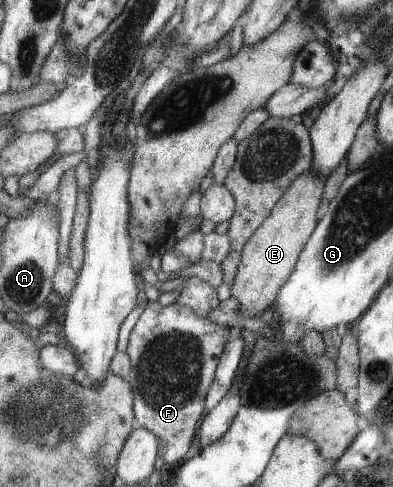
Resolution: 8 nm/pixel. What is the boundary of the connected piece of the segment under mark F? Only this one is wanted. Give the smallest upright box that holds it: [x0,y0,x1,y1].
[126,302,230,466]

